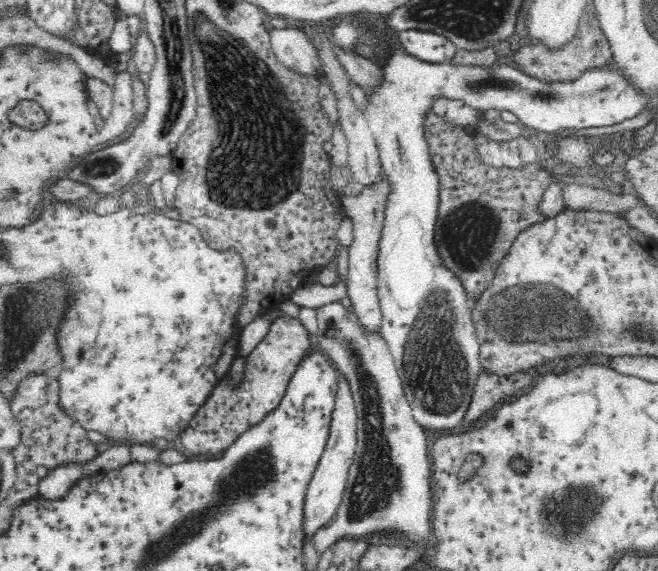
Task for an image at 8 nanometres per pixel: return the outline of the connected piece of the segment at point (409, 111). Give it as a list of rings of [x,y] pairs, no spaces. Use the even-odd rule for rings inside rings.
[[[388,40],[387,43],[383,41],[382,43],[384,50],[379,61],[388,76],[381,87],[374,89],[371,100],[376,102],[376,107],[375,111],[369,112],[369,116],[373,135],[375,135],[373,152],[386,169],[388,177],[392,179],[393,191],[388,202],[377,254],[377,293],[383,314],[382,326],[378,333],[384,338],[390,354],[396,360],[396,368],[398,368],[398,374],[402,376],[404,392],[406,392],[406,398],[410,400],[416,422],[434,438],[436,432],[442,432],[442,434],[456,432],[456,426],[462,422],[472,400],[475,389],[475,326],[471,317],[471,305],[466,299],[462,285],[440,262],[436,235],[439,179],[432,170],[428,146],[422,130],[422,118],[426,118],[426,113],[430,111],[430,102],[438,96],[463,100],[472,108],[490,112],[497,120],[510,121],[523,133],[534,134],[542,140],[548,140],[569,132],[592,133],[592,126],[610,126],[613,129],[610,132],[616,131],[618,122],[623,122],[628,128],[632,125],[634,116],[642,108],[642,96],[638,95],[632,87],[626,86],[626,81],[616,73],[616,70],[610,72],[610,70],[600,69],[598,72],[585,72],[580,80],[571,83],[546,84],[518,71],[511,62],[504,62],[506,66],[502,66],[502,62],[498,60],[500,54],[494,58],[496,62],[492,58],[490,62],[486,62],[486,58],[463,56],[452,63],[430,64],[406,54],[397,46],[396,41]],[[394,114],[397,118],[401,118],[402,123],[400,121],[396,123],[390,118]],[[428,300],[452,300],[452,302],[430,304]],[[422,314],[434,314],[434,316],[426,318]]]

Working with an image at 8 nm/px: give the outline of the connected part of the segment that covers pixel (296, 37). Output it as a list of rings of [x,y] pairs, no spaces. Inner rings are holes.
[[[278,23],[268,39],[278,62],[282,62],[286,68],[302,76],[314,76],[323,80],[319,60],[314,45],[307,36],[306,28],[295,24],[280,26]]]

